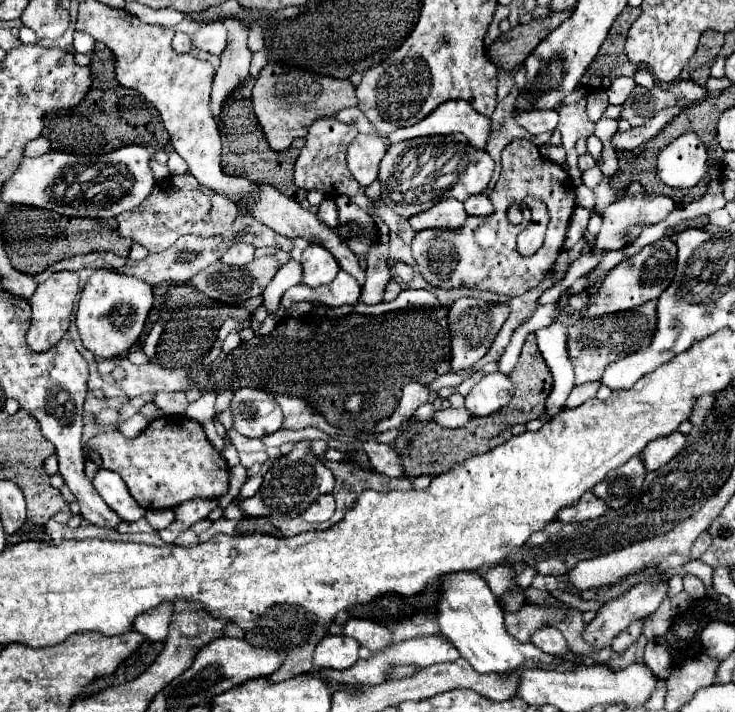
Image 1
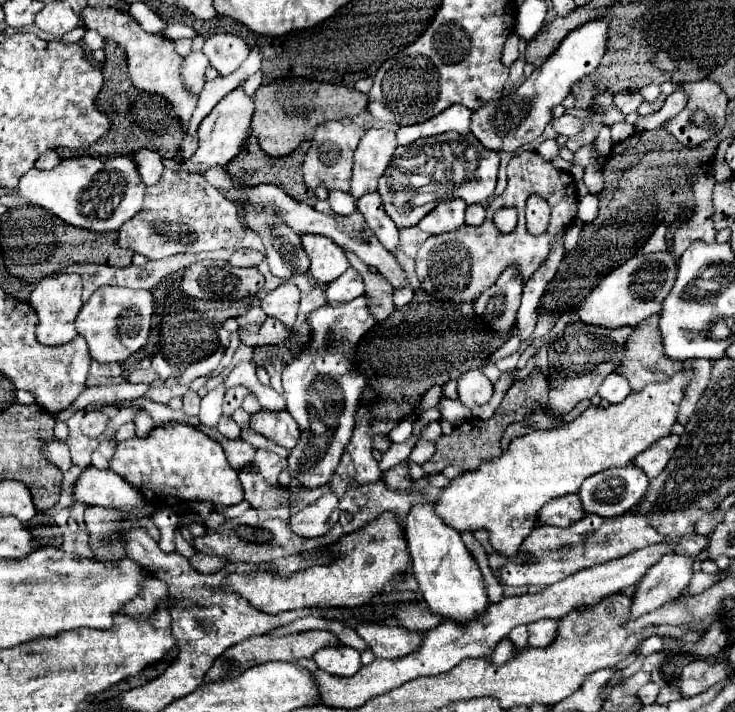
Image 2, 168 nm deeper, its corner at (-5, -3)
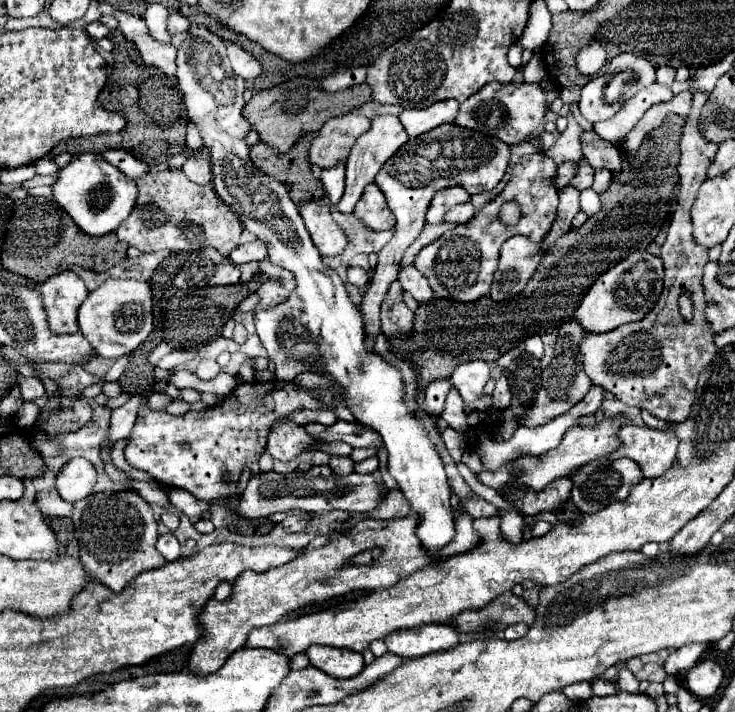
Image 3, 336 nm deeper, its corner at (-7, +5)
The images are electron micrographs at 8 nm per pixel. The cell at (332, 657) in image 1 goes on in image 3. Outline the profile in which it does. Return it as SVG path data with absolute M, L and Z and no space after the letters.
M312 645L306 650L308 658L310 658L310 664L322 672L326 672L328 676L334 676L334 678L352 678L356 674L362 672L364 668L364 658L362 654L358 652L348 652L346 648L334 648L329 646Z

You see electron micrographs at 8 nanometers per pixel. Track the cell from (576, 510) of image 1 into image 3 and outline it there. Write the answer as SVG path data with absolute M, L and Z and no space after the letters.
M570 478L556 480L556 484L550 484L548 488L544 488L544 492L530 492L528 496L524 496L524 500L520 500L520 504L512 506L528 516L534 516L538 512L556 512L558 506L570 498L570 490L572 490Z

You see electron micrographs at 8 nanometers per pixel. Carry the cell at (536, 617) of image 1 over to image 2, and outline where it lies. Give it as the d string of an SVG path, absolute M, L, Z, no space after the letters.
M518 626L510 632L510 640L518 646L518 648L526 648L528 642L528 626Z

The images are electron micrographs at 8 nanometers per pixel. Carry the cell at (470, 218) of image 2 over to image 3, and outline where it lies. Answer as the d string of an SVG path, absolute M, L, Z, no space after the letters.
M466 202L466 204L460 204L460 206L452 208L452 210L444 216L444 220L442 220L442 222L456 222L456 224L464 224L464 222L468 222L472 216L474 216L474 206L472 206L470 202Z

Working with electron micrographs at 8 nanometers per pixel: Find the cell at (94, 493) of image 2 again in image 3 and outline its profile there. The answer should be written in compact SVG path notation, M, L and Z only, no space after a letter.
M72 458L56 476L56 490L66 502L78 502L92 494L96 470L86 458Z

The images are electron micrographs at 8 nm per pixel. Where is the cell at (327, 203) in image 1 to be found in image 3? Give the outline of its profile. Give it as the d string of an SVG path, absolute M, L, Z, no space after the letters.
M340 162L332 168L324 168L320 174L320 180L322 180L332 204L336 204L340 200L340 196L344 194L344 172L346 172L346 164Z

